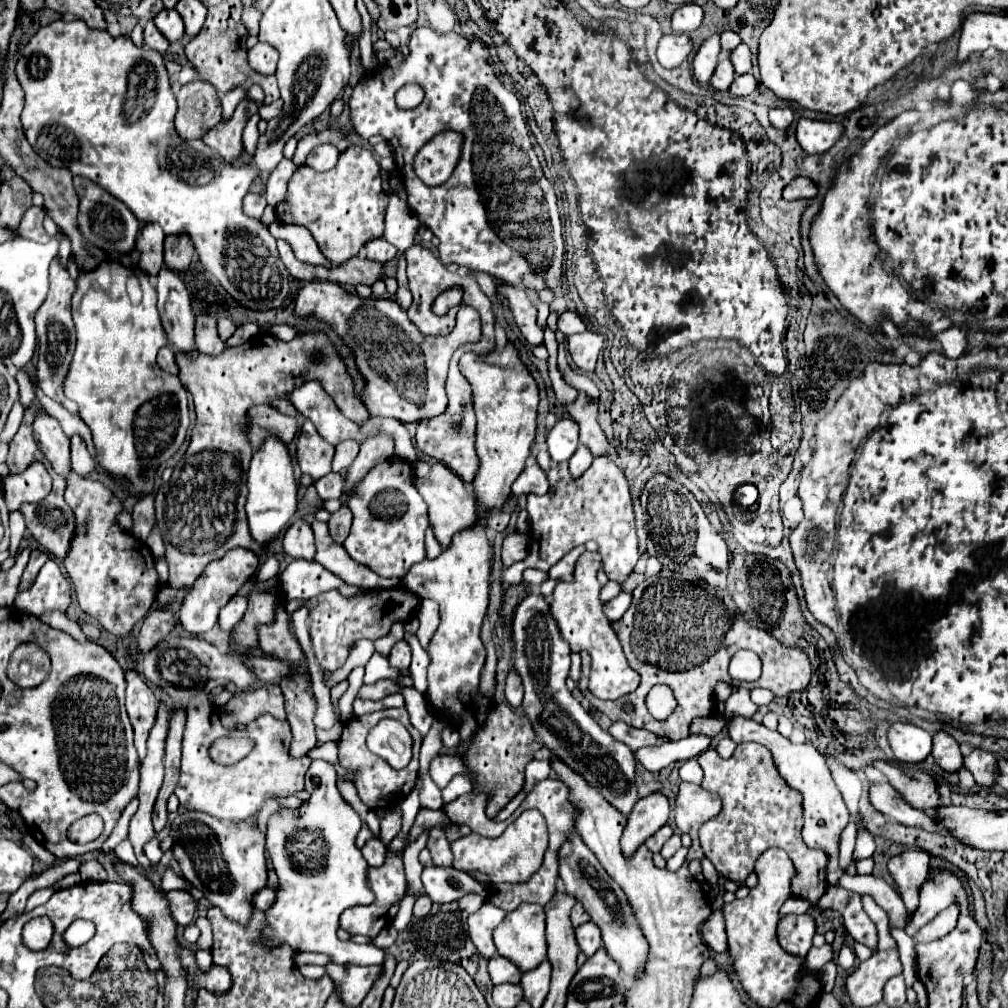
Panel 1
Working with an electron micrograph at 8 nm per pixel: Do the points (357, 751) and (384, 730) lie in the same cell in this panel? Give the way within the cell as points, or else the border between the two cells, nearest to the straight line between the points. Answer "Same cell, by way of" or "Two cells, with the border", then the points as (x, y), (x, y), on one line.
Two cells, with the border (366, 740), (367, 747), (371, 753), (382, 757), (387, 763), (391, 764), (391, 767), (398, 770)

